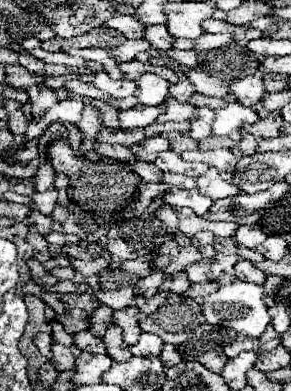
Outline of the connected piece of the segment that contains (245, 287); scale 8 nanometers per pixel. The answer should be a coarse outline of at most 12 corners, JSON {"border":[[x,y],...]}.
{"border":[[235,280],[203,300],[207,324],[259,338],[263,286]]}

